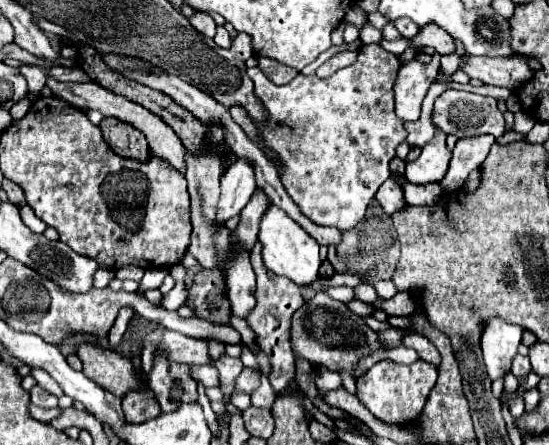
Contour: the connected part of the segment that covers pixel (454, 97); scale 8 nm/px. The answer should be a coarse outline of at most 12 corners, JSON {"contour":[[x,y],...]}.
{"contour":[[445,91],[431,119],[457,139],[505,133],[493,97]]}

